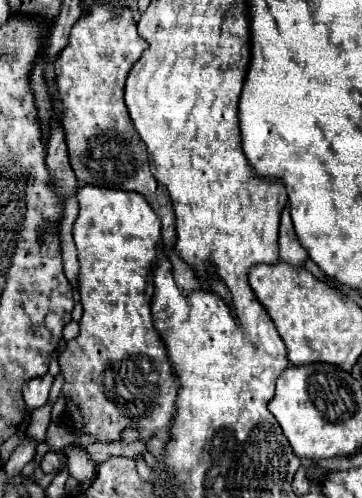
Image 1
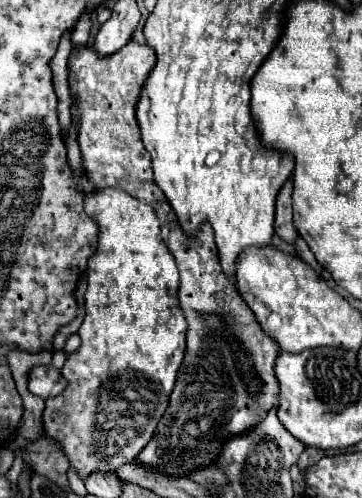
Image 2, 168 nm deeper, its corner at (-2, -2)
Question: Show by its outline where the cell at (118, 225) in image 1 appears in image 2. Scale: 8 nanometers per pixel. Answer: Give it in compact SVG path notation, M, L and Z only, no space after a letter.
M104 188L100 192L94 192L90 196L86 196L86 214L90 218L96 220L98 228L100 228L100 234L98 234L98 248L96 248L96 254L88 260L88 290L86 290L86 318L78 330L80 338L82 338L82 344L76 352L68 354L68 360L62 368L62 374L64 378L70 382L70 386L60 394L60 396L54 396L54 398L48 398L46 400L46 408L44 408L44 428L46 428L46 436L52 438L58 448L64 452L64 456L68 458L70 462L70 468L76 470L76 474L84 480L86 474L92 474L92 472L118 472L120 466L132 462L140 450L150 442L166 406L168 406L168 398L170 398L170 392L174 388L174 382L176 382L176 374L178 374L178 368L182 364L182 358L184 358L184 348L186 348L186 318L182 314L182 308L180 308L180 302L178 302L178 268L176 268L176 262L174 262L174 256L168 252L162 236L160 236L160 224L158 224L158 218L154 214L154 210L132 198L130 194L126 194L124 190L120 188Z

